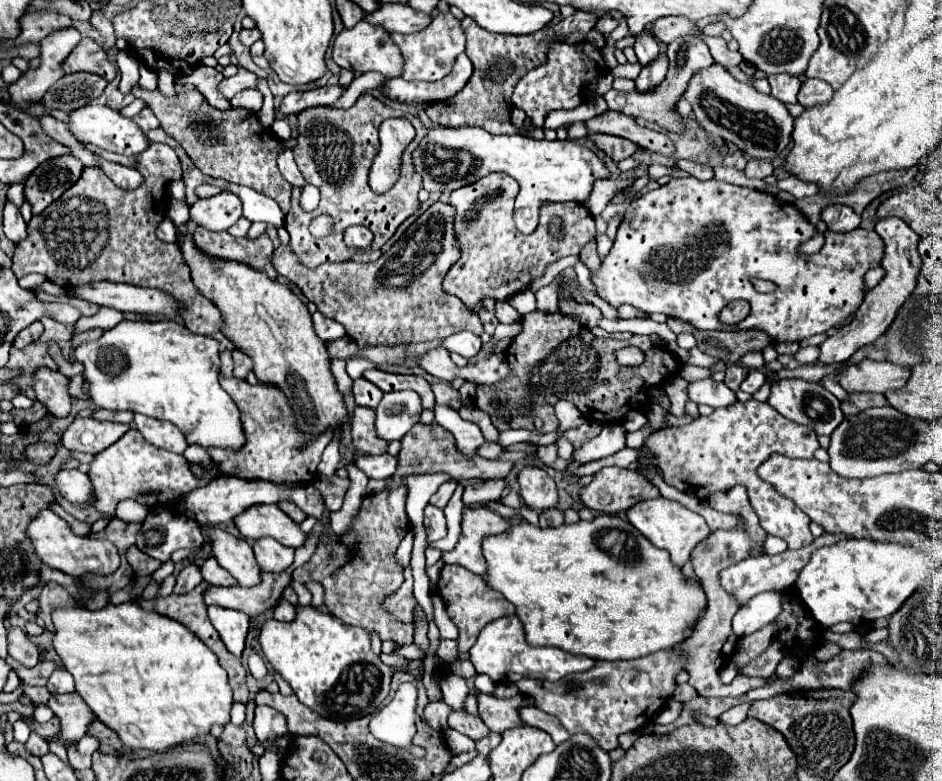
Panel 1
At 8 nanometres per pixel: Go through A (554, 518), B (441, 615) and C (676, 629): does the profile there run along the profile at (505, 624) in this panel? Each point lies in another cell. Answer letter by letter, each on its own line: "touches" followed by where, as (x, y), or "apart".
A: apart
B: apart
C: touches (550, 645)

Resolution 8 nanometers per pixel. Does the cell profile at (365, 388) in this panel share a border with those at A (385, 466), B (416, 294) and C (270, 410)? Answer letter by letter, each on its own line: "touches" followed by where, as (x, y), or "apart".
A: apart
B: apart
C: apart

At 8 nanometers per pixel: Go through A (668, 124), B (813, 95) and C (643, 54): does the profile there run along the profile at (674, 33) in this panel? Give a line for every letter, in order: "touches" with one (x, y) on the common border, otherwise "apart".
A: touches (683, 36)
B: apart
C: touches (651, 34)

